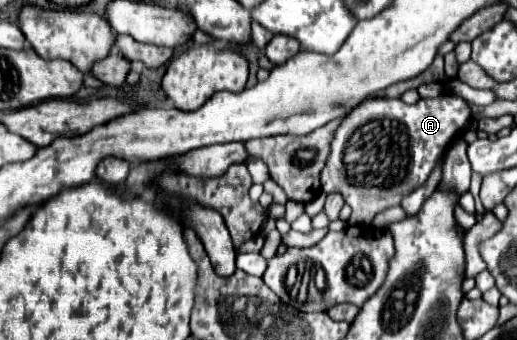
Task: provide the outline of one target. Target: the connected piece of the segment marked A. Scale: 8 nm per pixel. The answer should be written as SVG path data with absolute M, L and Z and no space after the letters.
M444 93L434 99L420 99L414 105L392 97L366 99L342 119L340 127L334 133L334 139L330 143L330 157L320 175L322 191L342 193L344 201L352 207L352 215L348 219L350 225L370 225L378 213L400 205L406 195L426 183L426 179L434 171L434 165L438 165L442 153L448 149L450 141L460 137L460 131L464 133L472 119L474 117L470 105L456 93Z

